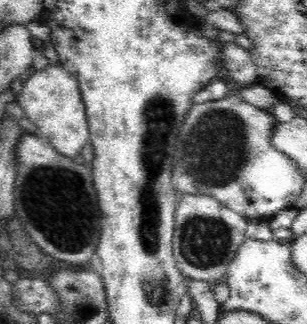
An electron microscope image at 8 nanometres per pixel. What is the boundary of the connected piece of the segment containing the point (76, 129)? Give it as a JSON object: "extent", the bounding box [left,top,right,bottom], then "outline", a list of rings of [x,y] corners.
{"extent":[19,65,90,156],"outline":[[[47,65],[47,68],[27,76],[23,80],[19,98],[20,107],[28,120],[37,126],[37,135],[45,138],[63,156],[77,156],[81,148],[90,140],[90,132],[77,79],[61,65]]]}

